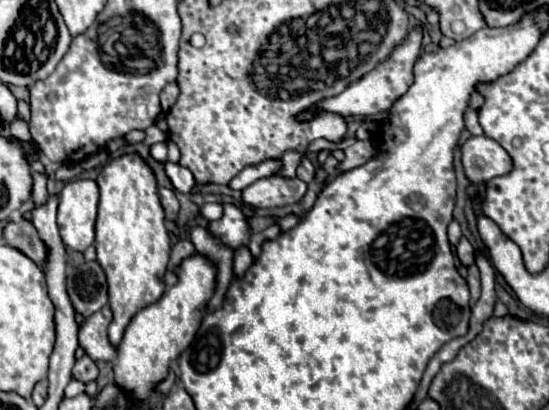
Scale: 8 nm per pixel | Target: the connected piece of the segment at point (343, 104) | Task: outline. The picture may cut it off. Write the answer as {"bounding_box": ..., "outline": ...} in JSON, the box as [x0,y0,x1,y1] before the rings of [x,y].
{"bounding_box":[297,27,423,121],"outline":[[[413,27],[403,41],[399,41],[393,49],[387,61],[377,63],[375,69],[371,69],[369,73],[365,73],[361,79],[349,83],[339,95],[321,99],[317,103],[313,103],[309,109],[301,111],[297,115],[299,121],[313,121],[317,115],[321,113],[335,113],[341,117],[355,117],[355,115],[363,115],[363,117],[383,117],[387,115],[387,111],[393,107],[393,103],[407,93],[407,89],[413,83],[413,65],[417,63],[419,55],[421,55],[421,41],[423,41],[423,27]]]}

